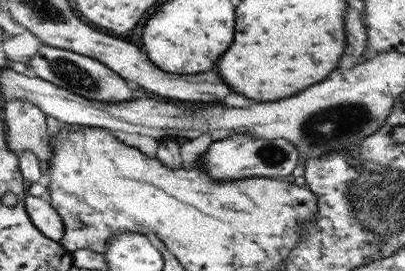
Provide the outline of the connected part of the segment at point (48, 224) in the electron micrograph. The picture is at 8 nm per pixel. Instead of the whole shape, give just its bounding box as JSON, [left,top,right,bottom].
[23,194,64,241]

